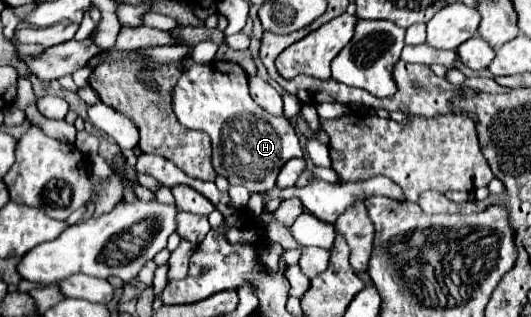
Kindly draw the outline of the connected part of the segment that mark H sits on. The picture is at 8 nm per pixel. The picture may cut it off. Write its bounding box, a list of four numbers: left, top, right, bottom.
[172,59,302,193]

